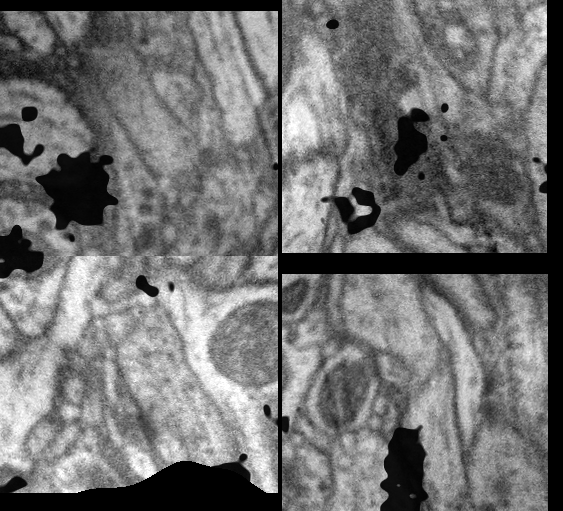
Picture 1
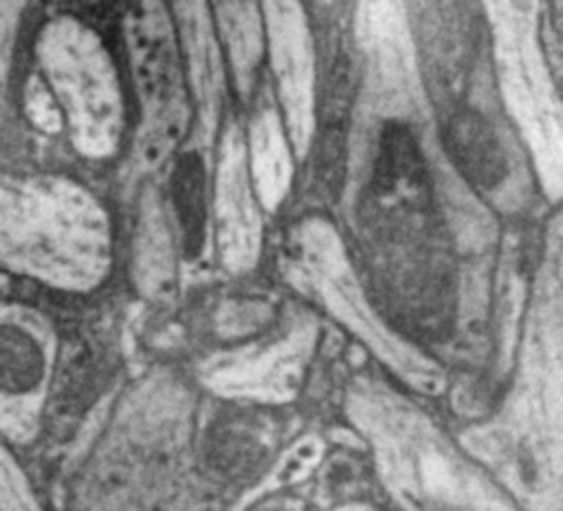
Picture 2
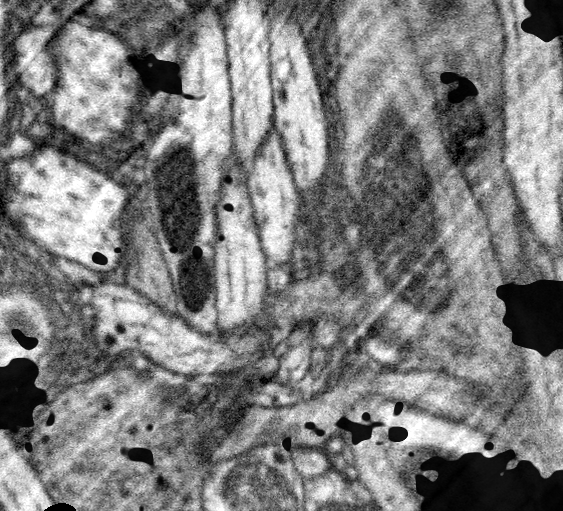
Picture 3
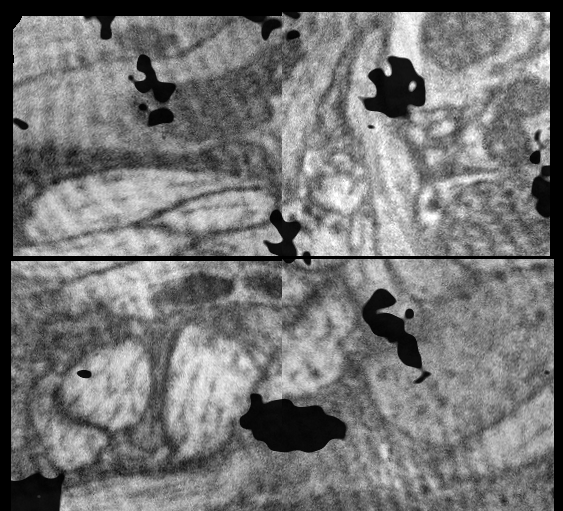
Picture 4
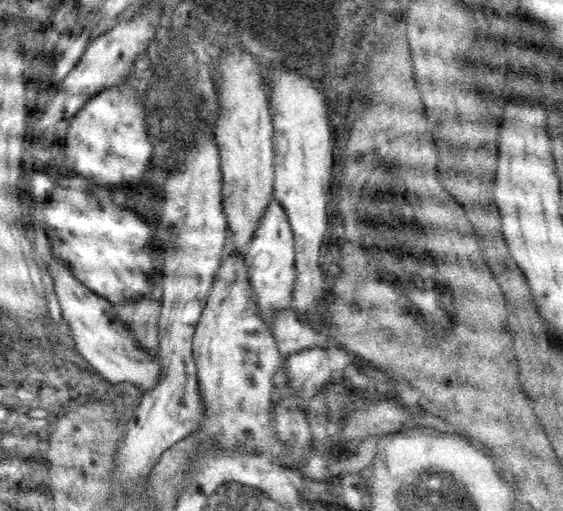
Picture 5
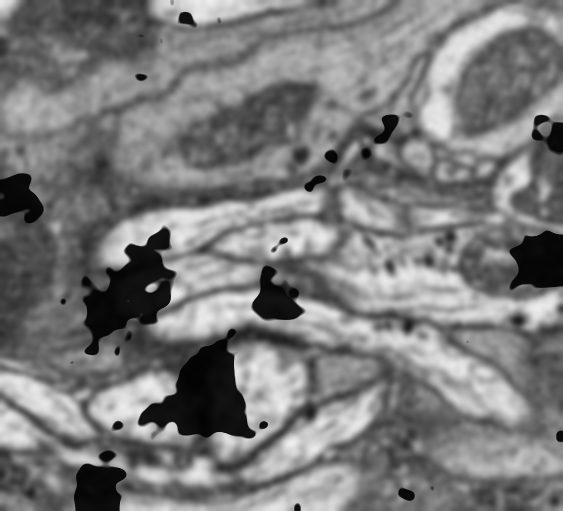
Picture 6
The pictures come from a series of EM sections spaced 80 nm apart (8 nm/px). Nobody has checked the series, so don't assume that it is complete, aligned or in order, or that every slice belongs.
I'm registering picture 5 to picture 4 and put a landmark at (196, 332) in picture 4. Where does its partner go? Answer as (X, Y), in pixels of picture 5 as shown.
(130, 233)

